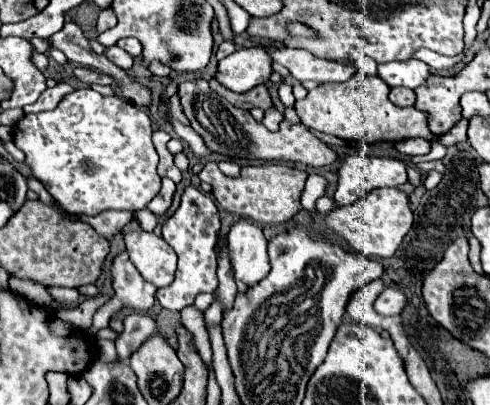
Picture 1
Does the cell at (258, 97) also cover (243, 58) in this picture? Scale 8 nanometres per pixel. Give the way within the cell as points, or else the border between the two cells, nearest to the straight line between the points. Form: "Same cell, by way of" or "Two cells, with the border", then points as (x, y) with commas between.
Two cells, with the border (215, 78), (226, 89), (231, 89), (234, 93), (246, 93), (246, 91), (250, 91), (250, 89), (258, 85), (265, 84)

